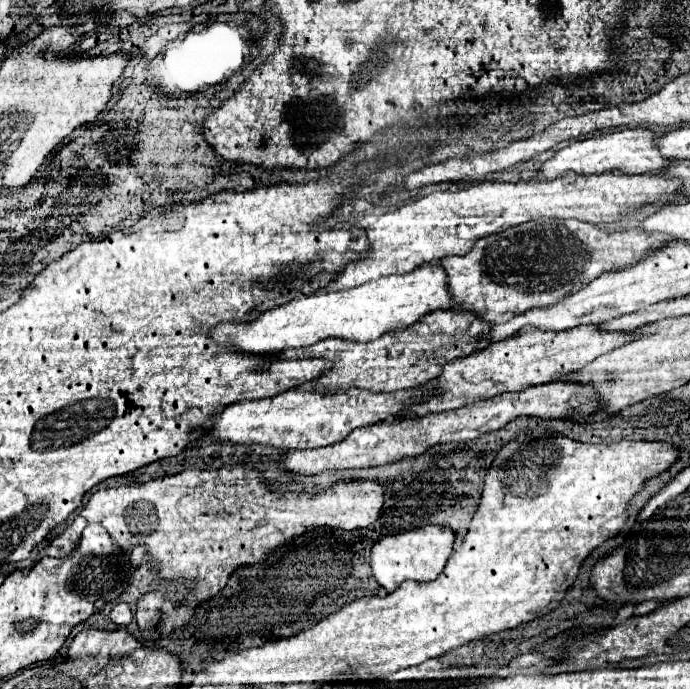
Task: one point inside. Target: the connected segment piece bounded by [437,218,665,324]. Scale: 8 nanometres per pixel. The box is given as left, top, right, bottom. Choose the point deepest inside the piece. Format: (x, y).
(550, 258)

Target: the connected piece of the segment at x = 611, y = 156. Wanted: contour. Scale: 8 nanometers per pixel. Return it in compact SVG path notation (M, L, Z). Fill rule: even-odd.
M633 128L633 130L617 130L617 132L577 140L561 150L557 150L553 158L549 158L545 164L541 164L537 170L533 170L533 180L555 180L557 176L565 176L569 172L581 174L581 176L605 174L605 172L621 172L621 174L657 172L657 170L669 166L669 160L665 160L657 152L657 148L653 146L653 138L655 138L655 134L651 130Z

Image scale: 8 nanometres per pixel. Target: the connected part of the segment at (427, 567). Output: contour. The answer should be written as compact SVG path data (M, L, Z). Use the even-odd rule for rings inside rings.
M427 524L423 528L415 528L415 530L403 532L399 536L381 538L371 548L371 570L373 570L373 578L387 592L395 592L397 586L403 580L407 580L407 578L413 578L413 580L419 580L419 582L435 580L441 574L441 570L445 568L447 558L451 556L453 538L455 536L453 536L451 528L433 526L433 524Z

